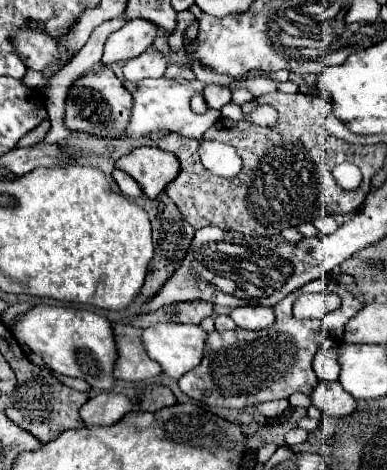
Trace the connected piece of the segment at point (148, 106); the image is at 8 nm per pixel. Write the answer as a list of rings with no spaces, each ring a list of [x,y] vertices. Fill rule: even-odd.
[[[167,77],[139,81],[137,89],[131,93],[133,95],[131,119],[129,119],[127,129],[121,135],[121,139],[137,141],[151,133],[181,133],[185,137],[199,141],[203,137],[203,133],[219,119],[219,111],[209,109],[205,115],[197,115],[191,111],[189,101],[199,91],[203,91],[203,83],[199,83],[199,81],[175,81],[175,79],[167,79]]]

